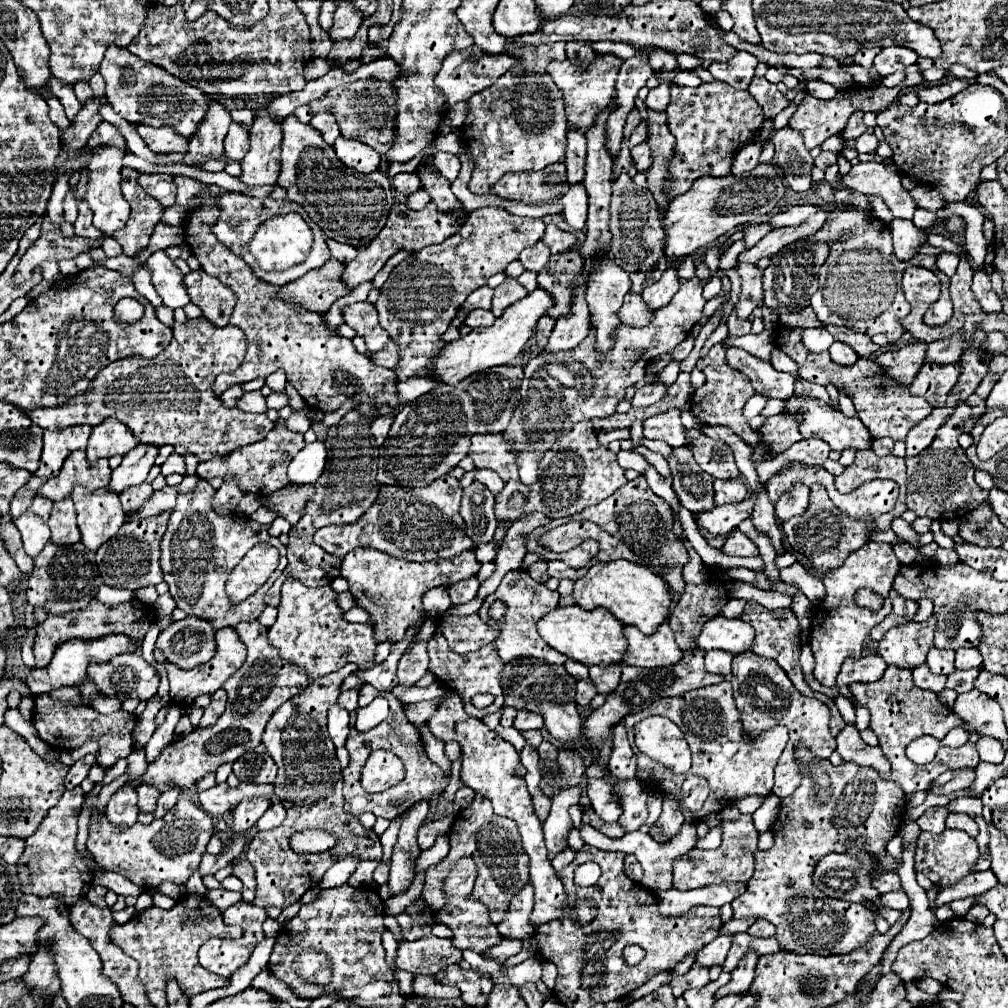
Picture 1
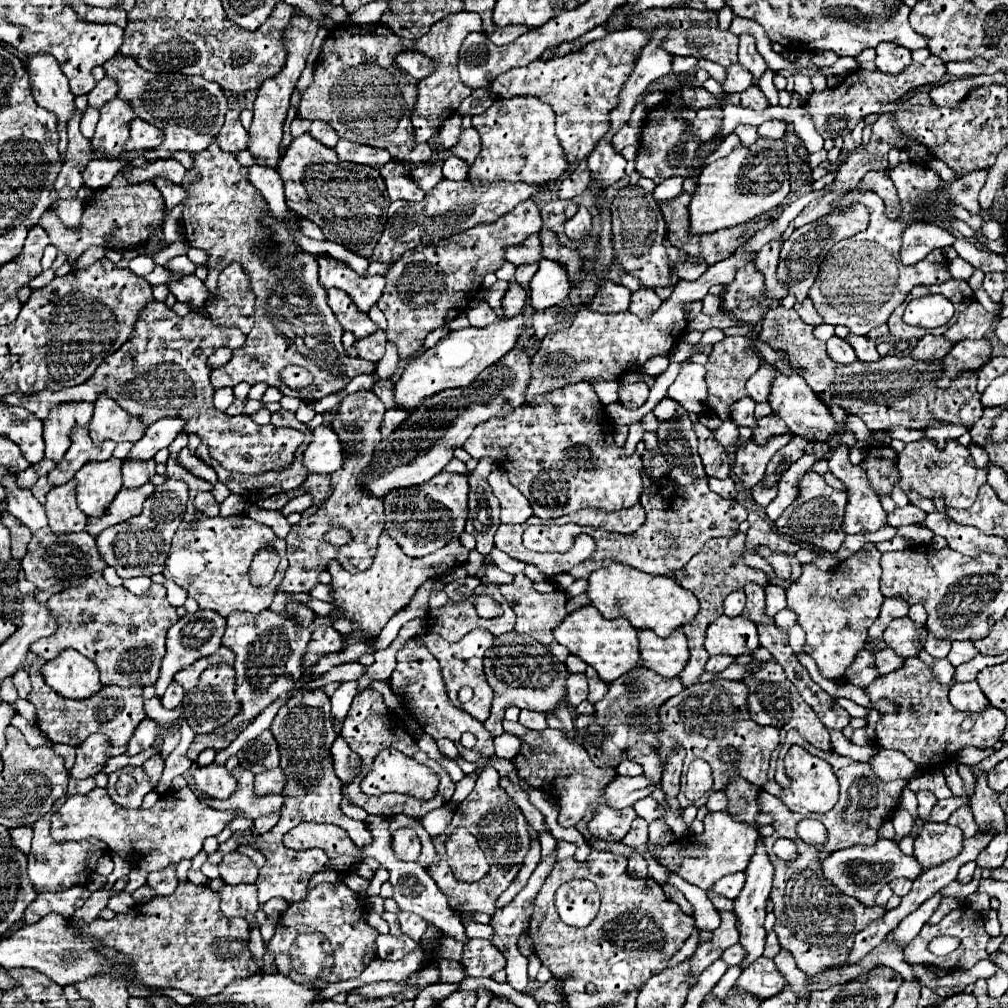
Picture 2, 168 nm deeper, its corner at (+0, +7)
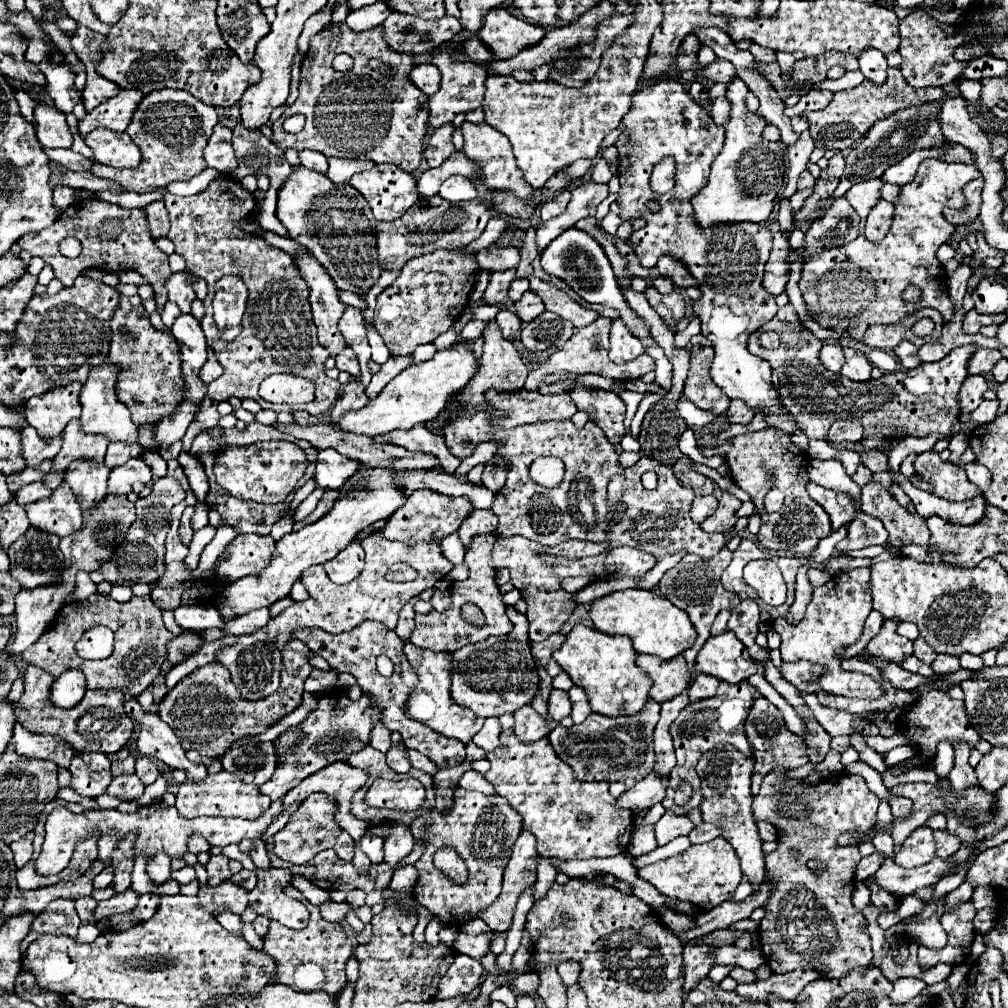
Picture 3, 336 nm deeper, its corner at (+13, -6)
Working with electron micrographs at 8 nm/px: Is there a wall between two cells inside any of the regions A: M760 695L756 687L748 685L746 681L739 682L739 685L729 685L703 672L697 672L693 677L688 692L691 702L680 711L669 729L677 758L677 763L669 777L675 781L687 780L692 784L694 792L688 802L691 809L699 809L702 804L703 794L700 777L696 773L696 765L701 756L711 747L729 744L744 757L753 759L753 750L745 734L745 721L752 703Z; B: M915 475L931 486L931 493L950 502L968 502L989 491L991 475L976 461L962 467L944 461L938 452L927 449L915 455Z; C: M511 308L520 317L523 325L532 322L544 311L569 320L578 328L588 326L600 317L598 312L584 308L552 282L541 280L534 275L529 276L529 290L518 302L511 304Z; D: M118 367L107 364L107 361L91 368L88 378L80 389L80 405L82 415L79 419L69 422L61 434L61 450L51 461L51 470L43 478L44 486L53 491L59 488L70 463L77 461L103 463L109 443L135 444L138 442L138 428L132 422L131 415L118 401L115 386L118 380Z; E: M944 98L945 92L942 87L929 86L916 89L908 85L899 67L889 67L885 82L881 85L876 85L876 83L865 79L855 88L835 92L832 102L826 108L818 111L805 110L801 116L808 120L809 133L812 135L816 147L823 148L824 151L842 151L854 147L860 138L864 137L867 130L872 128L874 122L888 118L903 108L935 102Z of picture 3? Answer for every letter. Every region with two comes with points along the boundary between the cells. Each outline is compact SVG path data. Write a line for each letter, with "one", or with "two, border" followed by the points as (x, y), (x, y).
A: two, border (721, 681), (713, 695), (691, 701)
B: two, border (963, 466), (966, 476), (981, 492)
C: two, border (529, 290), (531, 289), (541, 299), (546, 310)
D: two, border (79, 419), (79, 428), (84, 433), (101, 435), (108, 443)
E: one

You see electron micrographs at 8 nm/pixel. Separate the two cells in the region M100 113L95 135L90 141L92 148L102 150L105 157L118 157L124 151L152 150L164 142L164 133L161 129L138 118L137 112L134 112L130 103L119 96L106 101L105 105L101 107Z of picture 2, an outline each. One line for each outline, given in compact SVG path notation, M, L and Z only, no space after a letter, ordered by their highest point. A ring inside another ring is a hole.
M115 96L106 101L100 113L95 135L90 140L92 148L102 150L105 157L118 157L124 152L123 147L129 140L129 121L138 119L137 112L134 112L128 101Z
M133 119L128 124L129 140L123 147L124 151L152 150L164 142L164 133L161 129L143 121L143 119Z

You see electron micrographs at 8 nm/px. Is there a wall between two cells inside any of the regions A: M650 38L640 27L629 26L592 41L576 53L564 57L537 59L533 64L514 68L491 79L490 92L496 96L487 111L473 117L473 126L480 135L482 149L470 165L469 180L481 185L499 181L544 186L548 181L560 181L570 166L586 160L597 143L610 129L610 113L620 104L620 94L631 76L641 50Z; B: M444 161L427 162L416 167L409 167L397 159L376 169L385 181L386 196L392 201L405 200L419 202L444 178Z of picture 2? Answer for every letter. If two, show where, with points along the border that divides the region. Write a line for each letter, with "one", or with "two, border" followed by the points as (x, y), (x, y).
A: two, border (496, 97), (535, 96), (547, 104), (553, 112), (554, 132), (569, 166)
B: two, border (411, 167), (412, 179), (424, 192)

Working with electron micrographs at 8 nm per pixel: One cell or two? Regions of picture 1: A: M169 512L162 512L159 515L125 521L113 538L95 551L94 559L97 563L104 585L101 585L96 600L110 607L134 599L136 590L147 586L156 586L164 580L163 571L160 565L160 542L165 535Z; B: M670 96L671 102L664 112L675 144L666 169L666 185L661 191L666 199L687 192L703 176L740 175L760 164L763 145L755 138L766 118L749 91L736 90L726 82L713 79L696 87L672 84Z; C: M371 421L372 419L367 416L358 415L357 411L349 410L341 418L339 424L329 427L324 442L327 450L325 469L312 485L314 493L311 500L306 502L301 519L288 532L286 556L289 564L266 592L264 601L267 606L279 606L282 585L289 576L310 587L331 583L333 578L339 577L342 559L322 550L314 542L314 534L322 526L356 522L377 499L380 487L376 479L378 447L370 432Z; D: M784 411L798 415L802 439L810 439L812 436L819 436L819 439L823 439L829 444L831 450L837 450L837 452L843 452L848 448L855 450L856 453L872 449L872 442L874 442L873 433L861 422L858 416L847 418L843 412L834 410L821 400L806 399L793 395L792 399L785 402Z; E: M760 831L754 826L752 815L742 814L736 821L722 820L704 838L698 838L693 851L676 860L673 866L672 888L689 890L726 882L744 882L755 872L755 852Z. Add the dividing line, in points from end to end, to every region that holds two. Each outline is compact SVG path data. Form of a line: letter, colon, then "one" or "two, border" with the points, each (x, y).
A: two, border (104, 585), (122, 587), (129, 589), (133, 593)
B: two, border (754, 142), (745, 144), (736, 153), (731, 166), (732, 172)
C: one
D: one
E: two, border (720, 824), (722, 838), (717, 847), (710, 849), (695, 847)

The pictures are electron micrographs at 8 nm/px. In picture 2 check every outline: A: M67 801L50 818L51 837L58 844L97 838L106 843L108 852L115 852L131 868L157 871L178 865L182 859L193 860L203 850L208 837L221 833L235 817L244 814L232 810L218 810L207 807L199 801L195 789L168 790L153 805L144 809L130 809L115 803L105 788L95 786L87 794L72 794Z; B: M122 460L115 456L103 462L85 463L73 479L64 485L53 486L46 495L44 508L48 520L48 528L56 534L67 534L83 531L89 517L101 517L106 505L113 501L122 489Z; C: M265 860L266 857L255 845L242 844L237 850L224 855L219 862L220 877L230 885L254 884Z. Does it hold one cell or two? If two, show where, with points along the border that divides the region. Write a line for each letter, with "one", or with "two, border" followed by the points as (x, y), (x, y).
A: one
B: two, border (74, 478), (76, 481), (76, 505), (88, 517)
C: two, border (237, 850), (244, 854), (258, 871)

